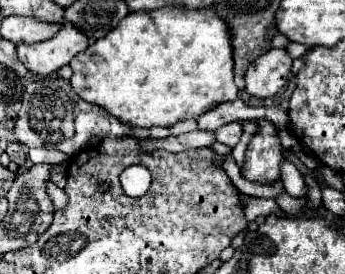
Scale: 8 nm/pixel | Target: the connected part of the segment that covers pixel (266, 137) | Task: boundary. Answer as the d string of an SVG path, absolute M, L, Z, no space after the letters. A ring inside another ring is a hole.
M260 121L260 133L252 137L244 165L240 167L240 175L254 183L274 183L280 177L280 161L282 157L282 145L276 137L276 127L268 121Z

